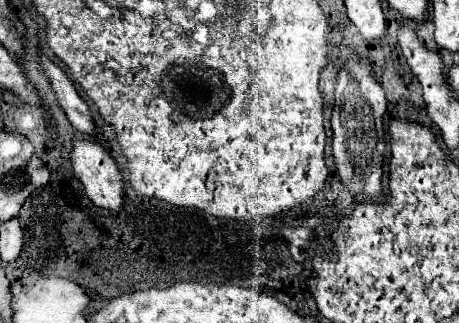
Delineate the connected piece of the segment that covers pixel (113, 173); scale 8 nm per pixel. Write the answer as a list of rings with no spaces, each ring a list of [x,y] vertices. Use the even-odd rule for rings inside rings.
[[[75,138],[71,150],[71,168],[85,188],[87,198],[101,208],[119,210],[123,204],[123,178],[111,154],[93,140]]]

